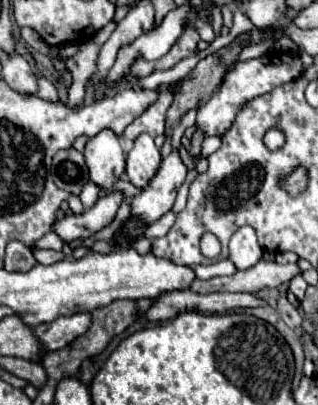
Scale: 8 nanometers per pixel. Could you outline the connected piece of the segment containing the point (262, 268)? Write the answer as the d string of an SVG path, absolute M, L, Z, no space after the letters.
M258 261L254 267L250 267L246 271L236 271L230 277L212 277L206 281L196 279L190 289L196 293L212 293L212 291L256 293L256 291L266 289L266 287L286 285L296 275L302 275L302 269L296 265Z

